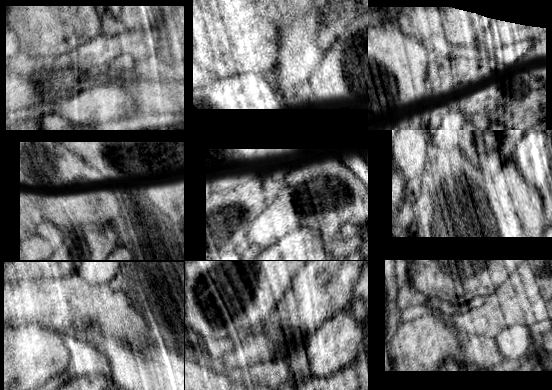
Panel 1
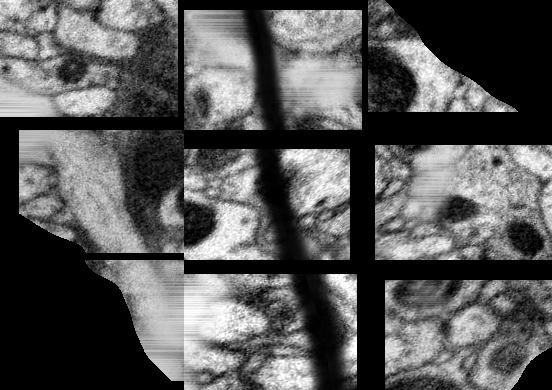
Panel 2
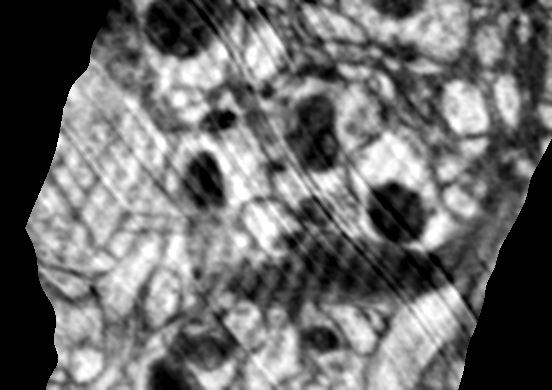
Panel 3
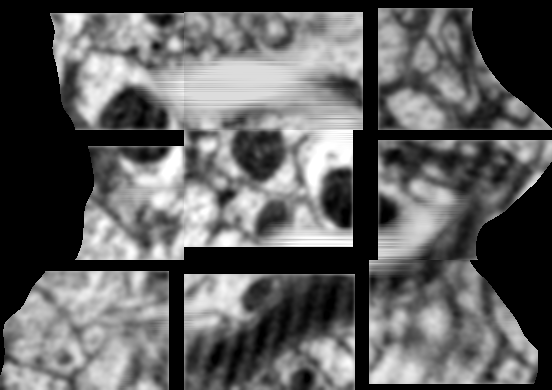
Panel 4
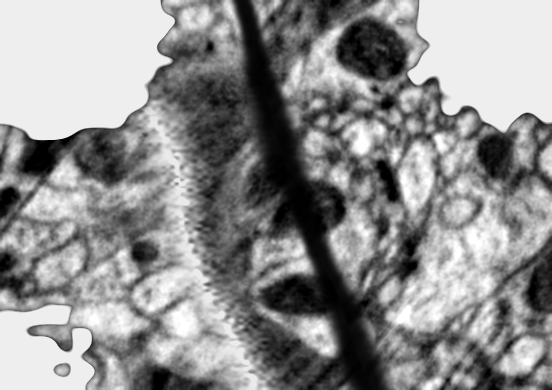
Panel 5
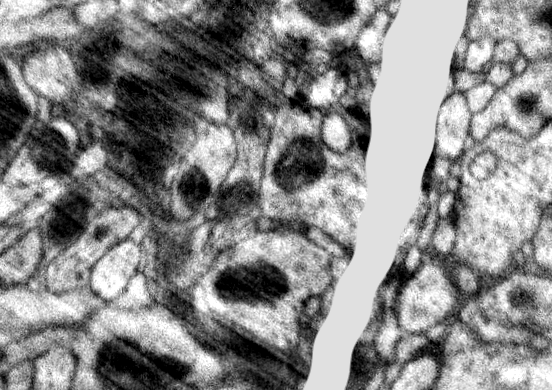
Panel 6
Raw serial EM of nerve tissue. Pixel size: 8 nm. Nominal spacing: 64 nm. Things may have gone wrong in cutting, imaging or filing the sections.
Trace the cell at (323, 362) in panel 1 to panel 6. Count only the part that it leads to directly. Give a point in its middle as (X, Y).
(428, 297)

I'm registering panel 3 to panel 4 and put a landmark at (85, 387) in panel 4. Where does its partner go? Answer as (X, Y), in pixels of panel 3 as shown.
(105, 290)

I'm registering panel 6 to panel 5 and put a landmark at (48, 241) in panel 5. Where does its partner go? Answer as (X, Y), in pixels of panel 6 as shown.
(7, 240)

